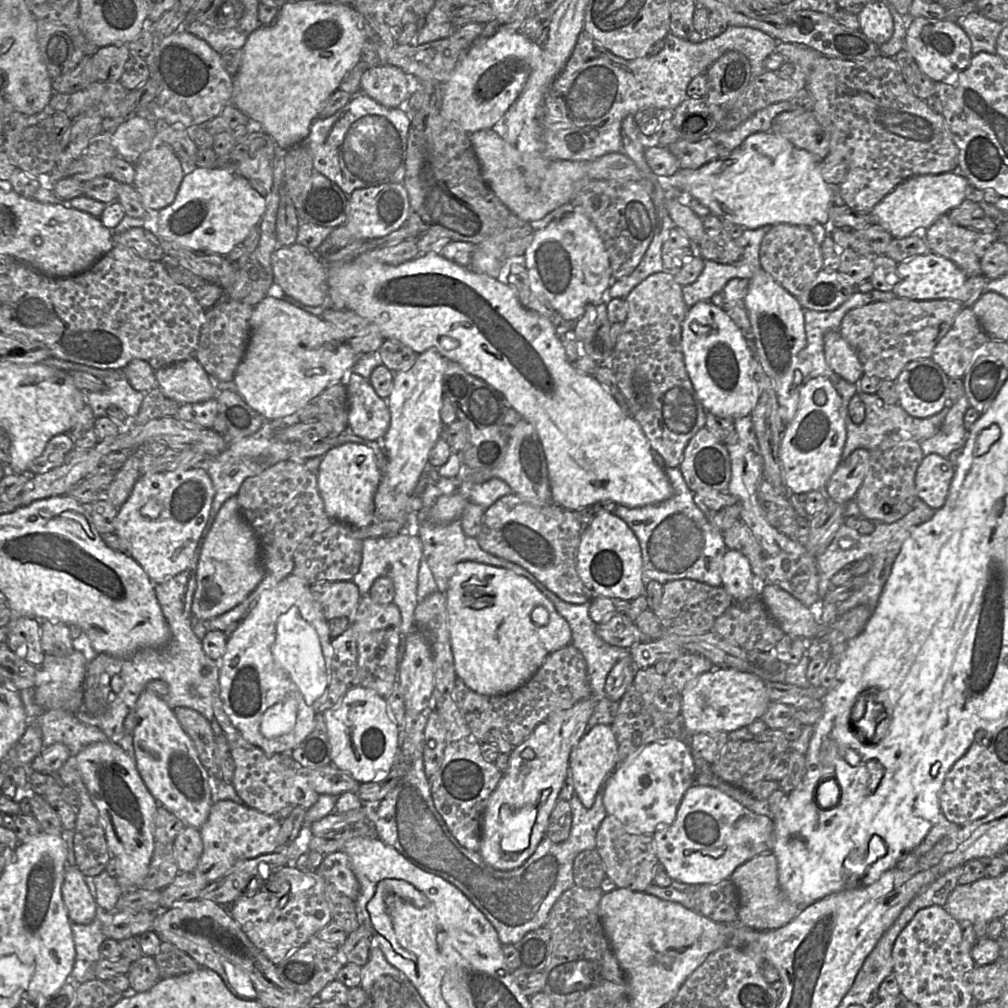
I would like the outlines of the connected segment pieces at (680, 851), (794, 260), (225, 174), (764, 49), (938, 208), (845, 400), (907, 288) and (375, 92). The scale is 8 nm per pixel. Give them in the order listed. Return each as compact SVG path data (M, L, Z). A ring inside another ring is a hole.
M694 783L683 795L674 821L658 828L652 836L658 862L664 865L672 880L702 885L729 879L733 871L747 860L759 854L772 853L773 830L774 822L768 816L750 811L716 788Z
M805 225L772 226L761 241L759 254L762 269L794 297L798 297L823 268L821 247Z
M252 156L252 158L245 158L239 162L234 162L225 168L204 168L197 167L192 173L184 175L176 198L172 204L159 210L157 235L161 238L174 241L184 248L188 248L197 252L219 254L226 256L238 244L243 244L244 240L250 234L251 230L257 227L265 213L267 203L270 197L272 188L272 162L267 156Z
M729 25L717 37L721 55L729 50L736 50L744 54L749 60L751 77L759 76L766 71L764 61L770 53L775 51L777 40L771 35L753 28Z
M959 171L918 175L906 179L871 210L876 224L893 238L902 239L922 233L939 217L958 207L969 195L969 182Z
M840 378L835 387L842 398L844 420L846 425L846 441L841 455L842 460L846 459L854 450L864 448L869 451L876 448L891 432L897 432L905 438L910 438L920 443L921 441L934 436L940 429L950 407L954 402L946 402L945 407L937 414L927 418L916 418L909 415L898 403L895 405L886 404L877 393L869 394L858 390L858 383L849 383ZM858 394L865 405L865 418L862 423L853 423L849 415L849 401Z
M928 252L897 264L898 282L893 293L909 300L955 300L964 303L968 299L967 276L951 260Z
M397 66L368 67L361 77L361 92L387 108L404 108L412 79Z

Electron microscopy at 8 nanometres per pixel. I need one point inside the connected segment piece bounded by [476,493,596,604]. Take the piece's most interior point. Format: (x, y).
(544, 540)

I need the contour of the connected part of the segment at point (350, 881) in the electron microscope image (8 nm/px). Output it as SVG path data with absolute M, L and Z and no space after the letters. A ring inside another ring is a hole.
M336 851L324 855L318 871L335 889L355 901L359 893L359 882L351 869L348 855Z

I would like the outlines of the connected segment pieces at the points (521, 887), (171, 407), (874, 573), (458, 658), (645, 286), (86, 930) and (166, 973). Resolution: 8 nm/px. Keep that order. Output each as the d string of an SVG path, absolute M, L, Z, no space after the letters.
M423 732L404 734L398 753L398 763L405 763L405 774L397 785L373 809L372 825L376 836L394 847L407 860L422 870L442 877L457 887L488 919L495 928L502 945L514 945L527 933L545 925L549 912L559 897L574 886L573 863L576 856L585 850L596 848L598 829L608 815L603 804L603 787L598 792L591 808L586 808L574 792L569 801L572 825L569 837L562 843L553 843L544 837L535 852L517 869L500 871L489 866L478 852L470 851L459 844L438 813L431 794L430 781L425 774L423 762Z
M155 387L146 393L140 410L130 424L145 425L153 419L176 416L180 404L166 397L162 391Z
M918 498L914 502L911 511L904 517L893 523L875 523L875 528L871 534L860 534L855 528L851 528L843 523L825 551L817 557L819 573L818 593L820 599L831 589L830 580L838 571L855 561L871 558L872 566L863 576L862 586L851 597L838 604L837 612L838 616L841 616L859 605L867 605L875 609L903 542L909 537L914 527L930 520L934 513L934 509Z
M460 562L445 597L457 678L478 694L497 696L517 690L550 653L571 644L571 628L552 601L528 578L512 570Z
M666 271L655 273L648 276L645 280L643 280L640 284L638 284L636 287L632 289L632 291L625 298L625 300L628 305L628 313L625 323L620 332L620 335L618 336L618 340L615 345L609 366L614 373L619 390L628 401L631 416L640 425L643 433L645 434L646 438L650 443L651 448L662 456L666 466L676 468L680 465L682 461L684 449L687 446L690 439L701 428L705 427L707 413L686 371L686 367L684 364L684 356L681 347L682 323L686 317L689 308L685 304L685 301L683 299L682 286L674 280L673 272Z
M97 905L96 917L88 925L71 924L75 944L75 963L71 978L75 985L80 985L95 979L94 967L102 958L100 946L107 938L103 933L103 925L108 926L112 921L111 913Z
M162 941L154 960L160 979L180 976L202 968L187 953L166 941Z

